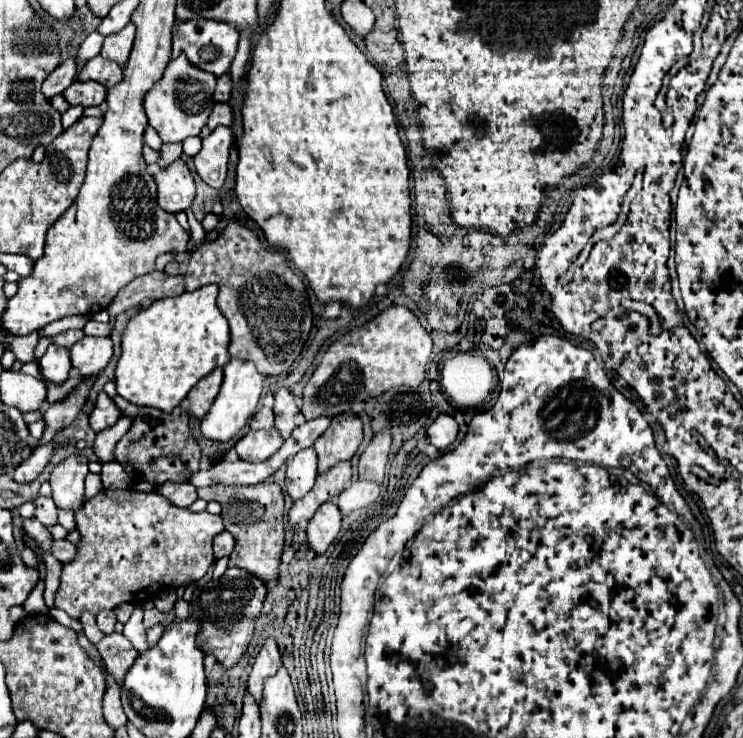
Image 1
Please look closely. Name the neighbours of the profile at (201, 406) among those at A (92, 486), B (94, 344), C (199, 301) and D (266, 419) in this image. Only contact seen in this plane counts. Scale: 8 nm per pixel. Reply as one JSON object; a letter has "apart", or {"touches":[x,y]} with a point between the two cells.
{"A":"apart","B":"apart","C":{"touches":[203,377]},"D":"apart"}

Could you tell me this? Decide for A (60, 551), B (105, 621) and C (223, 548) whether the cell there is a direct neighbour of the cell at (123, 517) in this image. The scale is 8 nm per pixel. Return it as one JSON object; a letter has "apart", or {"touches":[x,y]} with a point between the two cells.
{"A":{"touches":[74,556]},"B":{"touches":[104,609]},"C":{"touches":[211,542]}}

